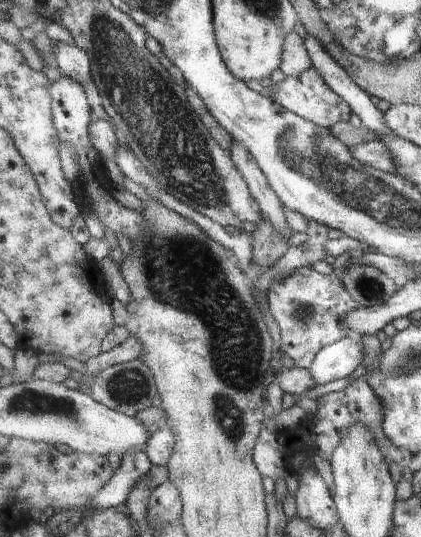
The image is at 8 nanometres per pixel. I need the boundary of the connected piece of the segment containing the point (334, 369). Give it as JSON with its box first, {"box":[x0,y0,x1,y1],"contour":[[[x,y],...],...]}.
{"box":[310,334,364,384],"contour":[[[351,334],[348,338],[323,348],[310,372],[318,384],[350,378],[364,362],[364,348],[362,336]]]}

